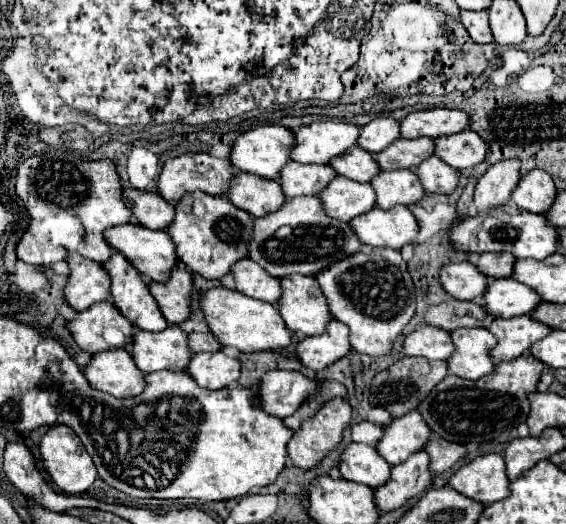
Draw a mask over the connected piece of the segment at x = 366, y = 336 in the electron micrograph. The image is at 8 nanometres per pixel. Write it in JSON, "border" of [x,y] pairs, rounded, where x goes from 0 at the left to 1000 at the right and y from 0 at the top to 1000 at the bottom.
{"border":[[[647,473],[569,511],[558,527],[590,611],[618,626],[618,664],[650,679],[689,676],[693,653],[731,603],[735,553],[717,500],[696,473]]]}

